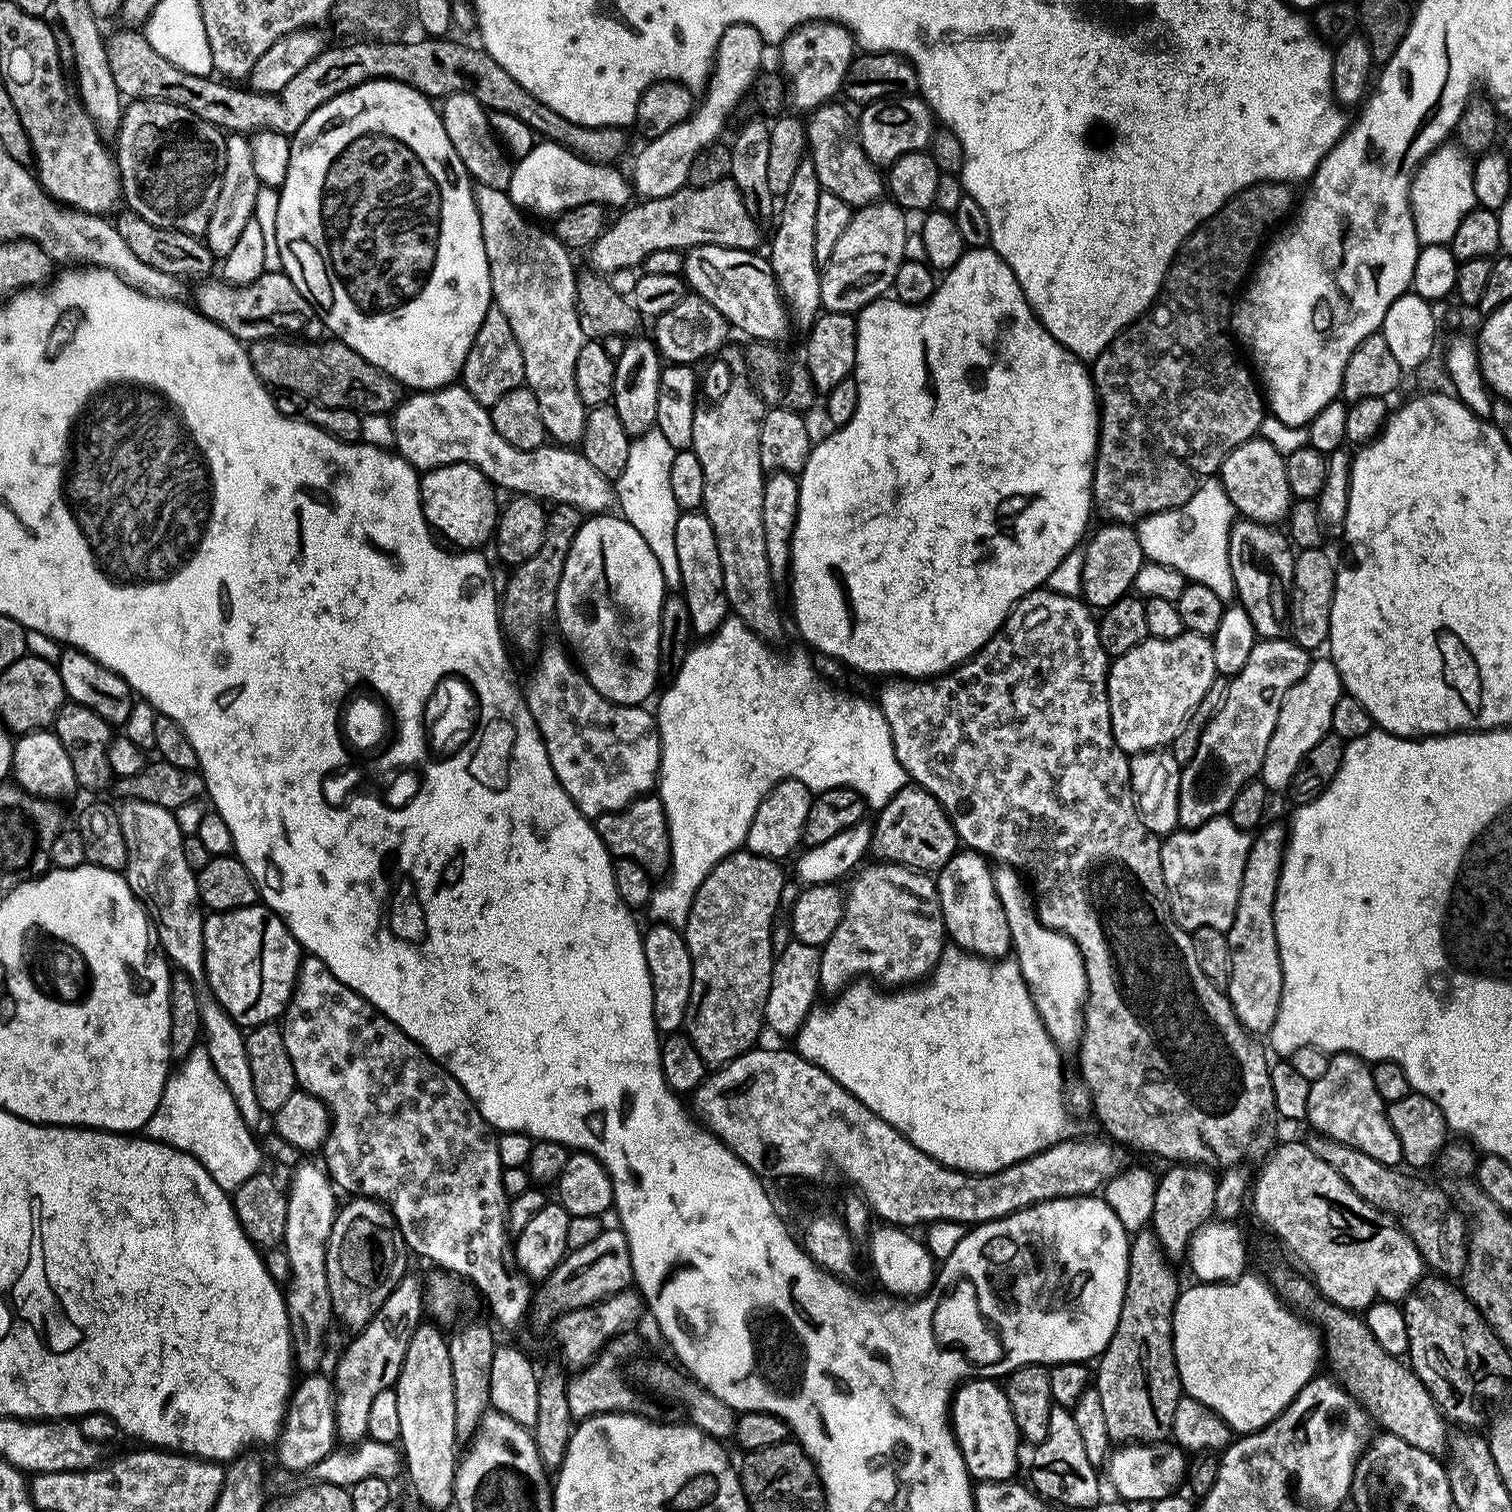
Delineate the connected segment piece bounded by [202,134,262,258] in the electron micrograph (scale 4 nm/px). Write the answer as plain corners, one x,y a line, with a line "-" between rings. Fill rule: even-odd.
232,134
224,141
226,146
226,170
222,178
222,190
218,190
218,202
214,202
214,214
210,214
208,229
204,231
203,241
212,251
213,257
223,258
234,250
238,238
242,238
242,230
246,230
246,222
256,215
258,190
261,182
258,174
254,174
254,161
250,159
250,139
244,134

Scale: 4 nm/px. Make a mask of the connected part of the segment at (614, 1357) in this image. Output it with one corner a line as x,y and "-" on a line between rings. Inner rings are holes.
632,1334
621,1335
609,1344
605,1344
599,1356
588,1367
579,1369
573,1375
576,1377
571,1377
568,1380
566,1402
570,1402
570,1414
574,1418
600,1416
603,1412
630,1412
634,1416
641,1416
653,1422
660,1422
665,1419
663,1410
655,1404
657,1401
651,1395
641,1391
639,1387
637,1387
638,1389
631,1388
624,1381
623,1374
620,1373
620,1367
623,1366
624,1359
631,1352
638,1351
639,1348
640,1344
632,1337

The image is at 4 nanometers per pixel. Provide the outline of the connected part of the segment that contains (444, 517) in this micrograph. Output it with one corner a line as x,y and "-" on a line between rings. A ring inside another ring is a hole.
447,464
420,476
420,501
429,528
450,538
457,549
476,550
493,539
498,519
497,489
472,464

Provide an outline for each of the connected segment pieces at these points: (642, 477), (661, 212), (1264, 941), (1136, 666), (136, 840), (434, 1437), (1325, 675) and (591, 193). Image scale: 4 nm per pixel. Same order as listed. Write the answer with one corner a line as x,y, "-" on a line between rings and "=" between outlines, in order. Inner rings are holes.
656,427
646,434
635,436
631,439
626,467
614,482
614,496
623,519
638,530
642,540
650,547
660,564
665,585
670,588
679,587
681,582
677,547
674,544
674,529
680,509
671,489
671,467
674,466
677,451
=
731,177
723,179
722,182
714,182
711,186
690,188
682,187
674,194
664,198
645,199
643,203
633,203
625,207
619,213
616,221
609,223
591,248
587,249
586,256
593,269
600,274
612,274
608,272
620,272
623,268
637,268
643,265
644,259
654,250
687,250
697,248
698,245
720,245
730,249
746,249
753,251
757,249
760,240
759,223
751,216
746,206
740,200
737,184
=
1265,823
1263,827
1255,833
1252,841
1252,849
1246,858
1246,870
1242,870
1242,890
1238,890
1238,910
1234,910
1234,922
1228,927
1226,933
1228,945
1230,946
1230,978
1228,979
1226,995
1228,1000
1232,1003
1232,1009
1238,1018
1238,1022
1245,1030
1253,1034
1261,1034
1260,1032
1264,1032
1264,1034
1271,1033
1274,1022
1278,1018
1278,1006
1282,1002
1282,962
1280,961
1280,951
1278,950
1278,938
1274,930
1274,898
1278,890
1278,878
1280,877
1282,862
1284,861
1284,850
1288,846
1288,828
1280,824
1267,824
1268,823
=
1185,630
1178,638
1170,638
1169,640
1149,638
1141,642
1138,646
1134,646
1134,650
1126,650
1126,654
1115,657
1115,659
1111,661
1108,669
1108,705
1110,706
1110,722
1112,723
1112,738
1115,747
1121,748
1125,754
1154,752
1167,749
1169,745
1171,745
1172,739
1178,734
1178,730
1182,730
1182,726
1186,723
1189,716
1191,716
1194,709
1213,691
1212,683
1214,683
1215,680
1218,680
1218,673
1214,666
1212,641
1209,637
1199,636
1196,632
=
124,800
121,805
118,811
128,847
128,864
123,875
151,917
155,939
171,967
185,972
193,982
203,981
206,912
200,902
196,873
186,862
185,835
178,826
175,811
141,800
=
421,1322
414,1330
410,1346
406,1346
406,1358
402,1362
402,1370
398,1374
395,1382
396,1397
398,1398
398,1430
400,1431
400,1438
398,1441
399,1447
402,1449
402,1464
406,1469
406,1476
408,1472
408,1480
412,1483
412,1488
416,1491
416,1496
428,1508
452,1508
454,1501
452,1499
452,1487
456,1481
456,1465
458,1463
458,1451
456,1452
456,1443
458,1437
456,1434
456,1411
454,1410
454,1378
450,1370
450,1354
448,1353
448,1340
436,1328
437,1325
432,1322
=
1330,658
1313,659
1306,674
1302,674
1302,678
1294,682
1290,690
1286,690
1286,698
1282,698
1282,710
1278,710
1278,722
1274,726
1274,734
1270,734
1266,758
1262,758
1258,777
1259,783
1265,784
1269,793
1283,793
1302,758
1306,758
1306,754
1314,750
1314,746
1323,736
1331,733
1334,702
1338,702
1341,695
1340,675
1336,663
=
536,142
525,157
515,161
507,194
521,212
533,217
555,218
583,204
602,204
620,210
633,199
634,189
629,177
625,173
623,176
618,169
606,164
592,164
561,144

